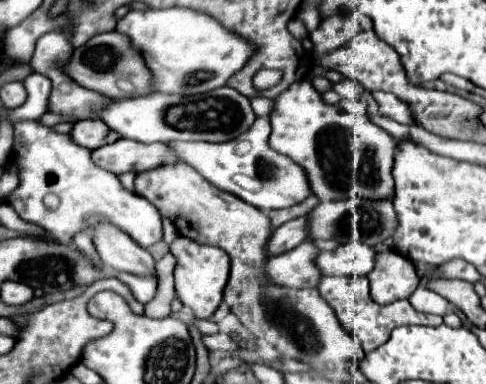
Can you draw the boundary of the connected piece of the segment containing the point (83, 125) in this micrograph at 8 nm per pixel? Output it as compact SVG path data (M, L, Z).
M84 119L84 121L74 123L70 137L74 137L74 141L78 145L88 147L92 151L96 147L104 147L104 145L120 139L120 135L116 131L112 131L108 125L104 125L100 119Z

